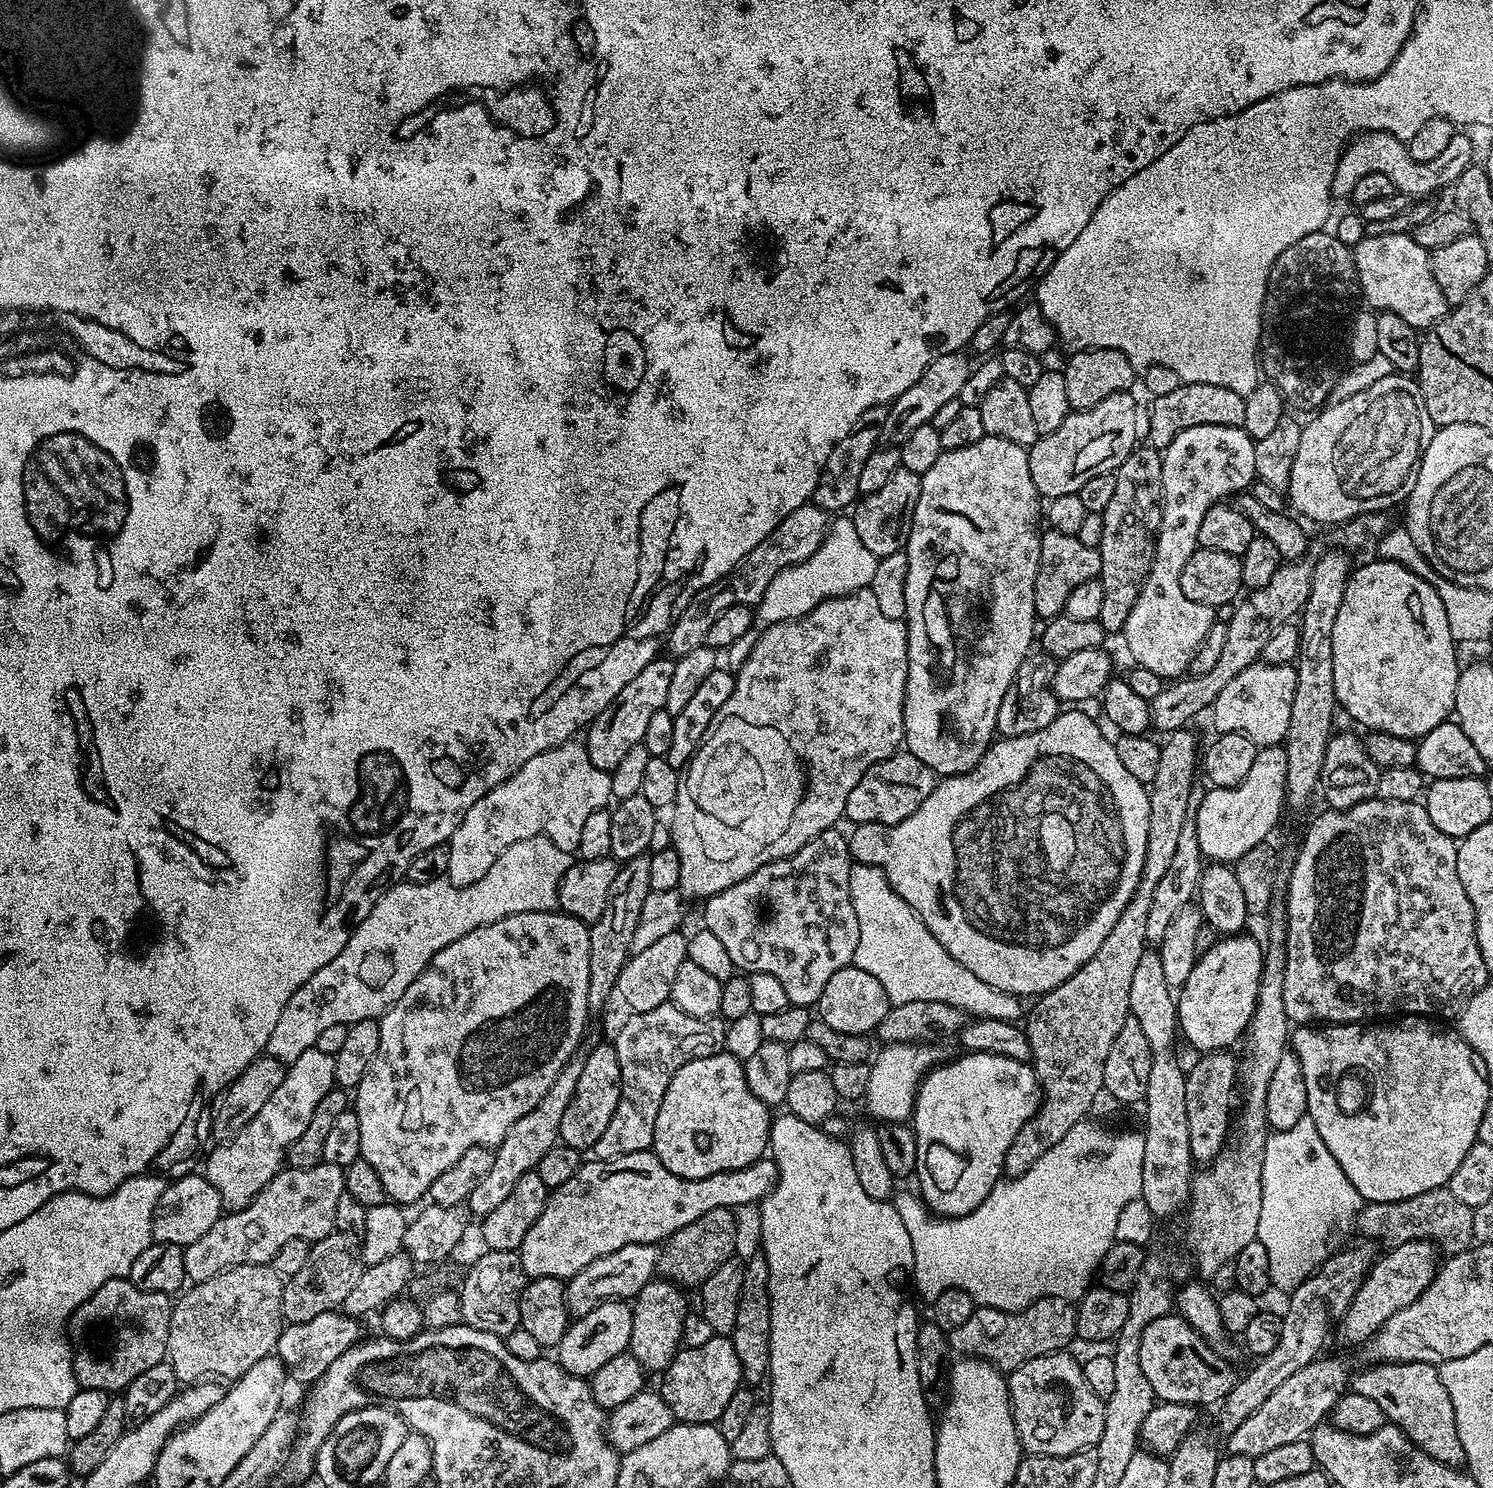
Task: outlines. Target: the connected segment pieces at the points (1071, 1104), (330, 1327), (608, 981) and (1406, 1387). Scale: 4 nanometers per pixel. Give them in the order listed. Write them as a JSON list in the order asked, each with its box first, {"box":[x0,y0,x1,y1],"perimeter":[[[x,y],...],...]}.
[{"box":[1002,726,1198,1178],"perimeter":[[[1185,726],[1167,733],[1160,744],[1158,774],[1148,788],[1148,837],[1146,858],[1140,861],[1142,874],[1126,910],[1118,914],[1114,930],[1106,934],[1106,942],[1094,958],[1090,958],[1069,980],[1057,988],[1051,988],[1035,1001],[1028,1016],[1026,1033],[1032,1059],[1030,1061],[1040,1080],[1042,1099],[1040,1109],[1014,1134],[1010,1150],[1002,1169],[1008,1178],[1024,1176],[1050,1146],[1062,1142],[1075,1124],[1081,1123],[1092,1108],[1096,1095],[1104,1092],[1104,1067],[1106,1054],[1118,1038],[1118,1030],[1130,1014],[1130,982],[1134,982],[1134,970],[1138,958],[1149,947],[1146,938],[1146,917],[1150,914],[1154,886],[1166,875],[1170,858],[1178,846],[1182,826],[1190,818],[1190,798],[1194,795],[1192,783],[1198,780],[1198,748],[1191,727]]]},{"box":[274,1310,361,1386],"perimeter":[[[333,1310],[318,1314],[318,1318],[310,1318],[310,1322],[288,1324],[281,1331],[280,1340],[274,1352],[284,1365],[289,1377],[300,1384],[311,1386],[326,1374],[326,1370],[346,1350],[361,1339],[361,1321],[355,1316],[348,1316],[342,1310]]]},{"box":[588,855,652,1014],"perimeter":[[[647,855],[635,856],[623,861],[617,870],[617,877],[610,886],[605,908],[601,916],[591,925],[590,938],[590,990],[588,991],[588,1011],[596,1014],[604,1008],[604,1003],[616,992],[618,974],[624,969],[632,952],[634,930],[642,914],[642,902],[646,894],[652,891],[650,886],[650,862]]]},{"box":[1350,1360,1466,1469],"perimeter":[[[1415,1360],[1409,1364],[1376,1362],[1372,1368],[1364,1368],[1350,1380],[1351,1391],[1363,1394],[1382,1406],[1385,1421],[1401,1428],[1430,1458],[1451,1468],[1463,1469],[1466,1461],[1462,1442],[1458,1438],[1458,1426],[1454,1422],[1454,1406],[1446,1386],[1440,1381],[1440,1369],[1435,1364],[1423,1364]]]}]

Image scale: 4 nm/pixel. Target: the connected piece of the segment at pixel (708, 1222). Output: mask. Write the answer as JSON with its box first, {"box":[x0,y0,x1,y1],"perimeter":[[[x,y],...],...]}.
{"box":[658,1208,737,1289],"perimeter":[[[715,1208],[702,1218],[694,1218],[690,1226],[682,1226],[667,1240],[663,1241],[659,1249],[660,1263],[658,1272],[663,1279],[679,1284],[681,1289],[699,1289],[701,1284],[722,1266],[722,1262],[733,1259],[736,1253],[736,1216],[737,1213],[731,1208]]]}

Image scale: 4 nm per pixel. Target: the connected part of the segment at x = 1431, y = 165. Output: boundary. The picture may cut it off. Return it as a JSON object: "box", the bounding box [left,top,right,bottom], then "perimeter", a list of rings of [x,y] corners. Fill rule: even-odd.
{"box":[1332,132,1473,198],"perimeter":[[[1366,132],[1357,135],[1341,154],[1338,166],[1334,170],[1332,195],[1336,198],[1351,197],[1354,186],[1358,186],[1360,179],[1366,178],[1366,174],[1381,172],[1394,182],[1397,193],[1409,198],[1428,198],[1431,192],[1438,191],[1443,184],[1444,187],[1451,185],[1456,173],[1466,170],[1473,160],[1472,140],[1463,134],[1452,136],[1446,150],[1442,150],[1438,158],[1430,158],[1430,162],[1420,164],[1408,152],[1405,141],[1391,136],[1389,132]]]}

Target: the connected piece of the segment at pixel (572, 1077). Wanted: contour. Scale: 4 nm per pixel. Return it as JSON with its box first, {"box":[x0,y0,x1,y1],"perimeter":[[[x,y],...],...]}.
{"box":[494,1054,583,1186],"perimeter":[[[577,1054],[570,1057],[566,1066],[562,1066],[558,1078],[554,1078],[554,1086],[550,1086],[550,1090],[546,1090],[546,1094],[540,1099],[538,1106],[534,1106],[534,1110],[530,1110],[528,1114],[518,1118],[518,1122],[514,1122],[514,1126],[510,1126],[510,1130],[506,1130],[506,1138],[495,1149],[494,1167],[498,1168],[498,1184],[514,1186],[514,1182],[518,1182],[518,1178],[522,1178],[522,1174],[535,1169],[536,1163],[540,1161],[542,1154],[546,1154],[546,1150],[550,1150],[558,1143],[562,1114],[566,1114],[566,1106],[570,1106],[570,1098],[574,1098],[574,1086],[578,1086],[578,1078],[582,1074],[583,1065],[583,1055]]]}

